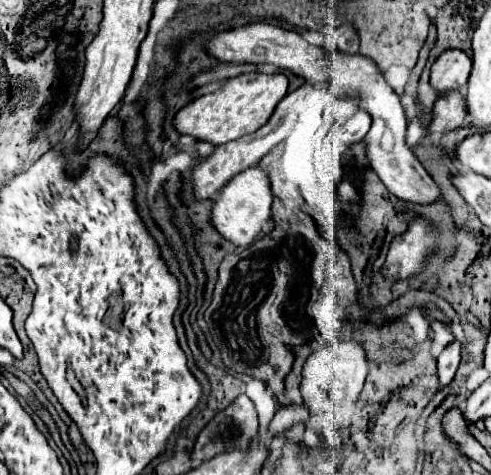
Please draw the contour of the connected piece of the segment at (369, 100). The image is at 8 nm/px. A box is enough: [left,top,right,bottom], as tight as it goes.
[207,22,441,204]

